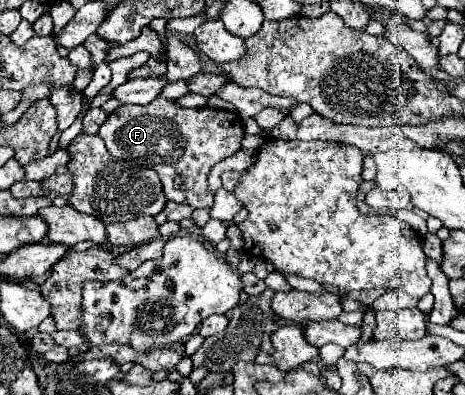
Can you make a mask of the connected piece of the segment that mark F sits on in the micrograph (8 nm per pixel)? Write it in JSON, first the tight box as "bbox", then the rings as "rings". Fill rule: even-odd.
{"bbox":[97,97,245,207],"rings":[[[159,97],[159,99],[155,99],[155,103],[149,103],[149,105],[119,107],[101,125],[97,135],[105,141],[111,157],[121,157],[135,165],[155,169],[161,177],[161,183],[163,183],[163,189],[165,189],[165,195],[169,201],[189,203],[191,207],[211,207],[215,195],[213,195],[213,191],[207,189],[207,175],[215,163],[231,157],[233,153],[237,153],[241,149],[241,139],[245,133],[243,133],[241,117],[233,111],[213,109],[213,107],[187,109],[187,107],[181,107],[173,99]]]}

